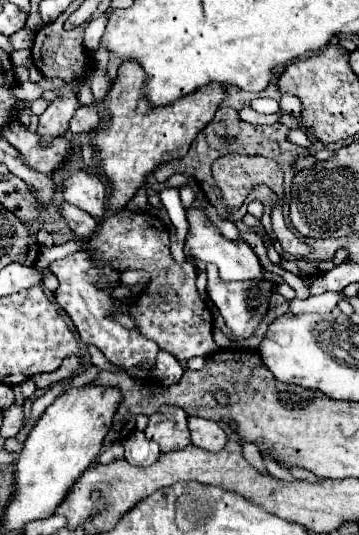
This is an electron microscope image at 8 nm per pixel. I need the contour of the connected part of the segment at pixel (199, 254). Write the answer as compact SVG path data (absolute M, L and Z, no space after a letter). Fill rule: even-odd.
M201 196L197 204L191 204L187 208L187 220L189 220L189 236L185 242L185 254L192 260L201 260L203 262L213 262L219 266L219 276L221 280L267 280L263 276L263 266L257 258L257 254L253 252L253 248L249 244L245 244L241 238L239 240L229 240L225 238L215 226L211 226L213 222L209 220L209 216L203 212L201 206L207 206L207 198Z

